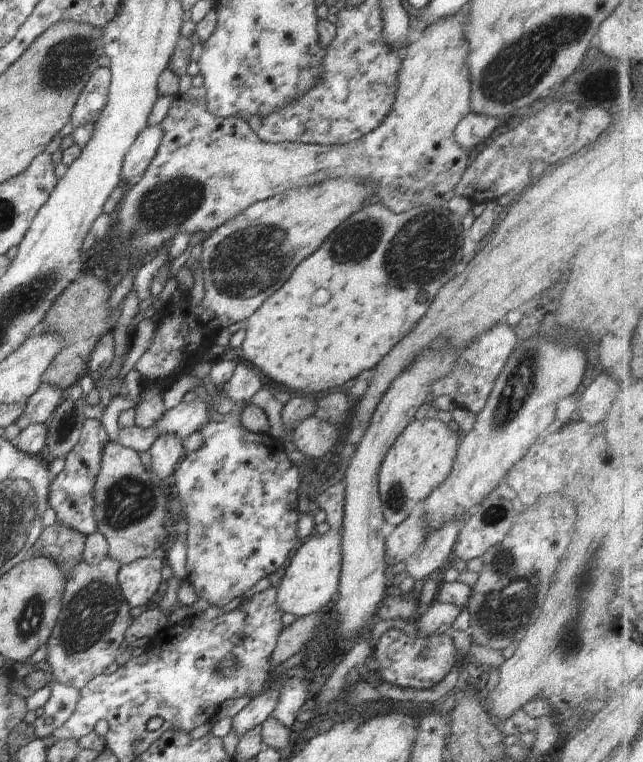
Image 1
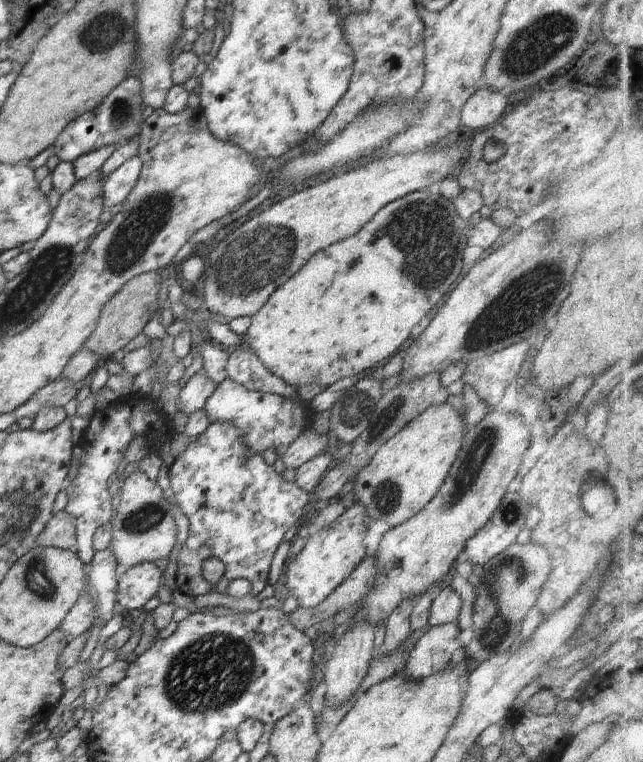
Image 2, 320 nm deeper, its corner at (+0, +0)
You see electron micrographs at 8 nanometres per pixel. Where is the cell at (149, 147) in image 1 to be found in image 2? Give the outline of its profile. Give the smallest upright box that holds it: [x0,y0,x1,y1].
[103,156,142,208]

